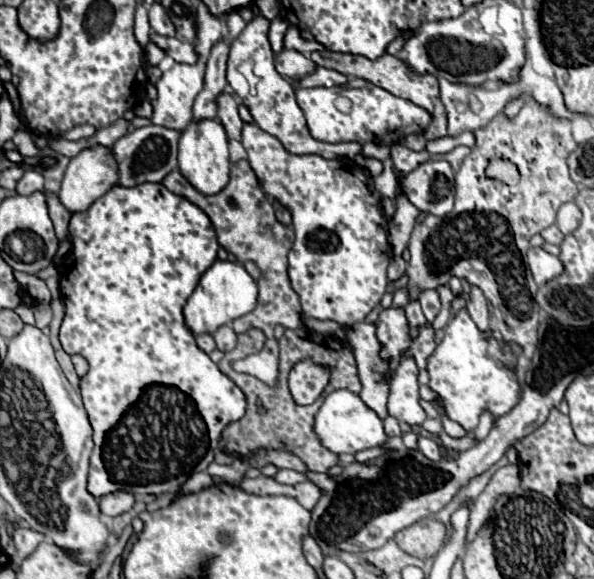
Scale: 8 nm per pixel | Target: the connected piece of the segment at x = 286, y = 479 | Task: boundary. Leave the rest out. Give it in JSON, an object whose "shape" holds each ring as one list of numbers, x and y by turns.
{"shape":[[283,469,283,471,279,471,279,473,275,475,275,479,277,479,277,481,281,481,281,483,295,485,295,483,307,481,309,477,307,477,307,475,303,475,303,473,297,473,297,471,293,471,293,469]]}

